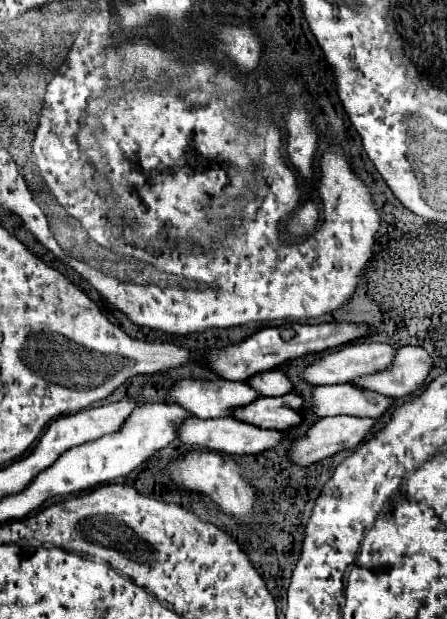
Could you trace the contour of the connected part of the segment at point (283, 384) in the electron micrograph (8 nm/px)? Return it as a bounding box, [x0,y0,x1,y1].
[248,370,294,396]

